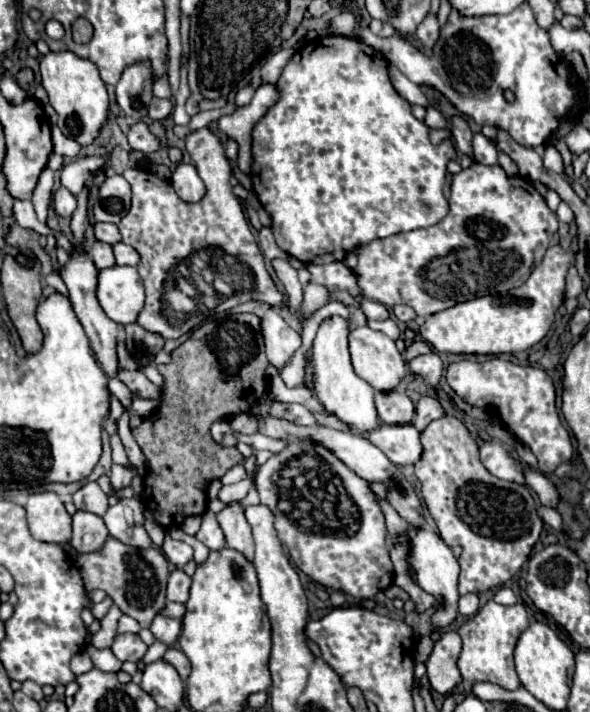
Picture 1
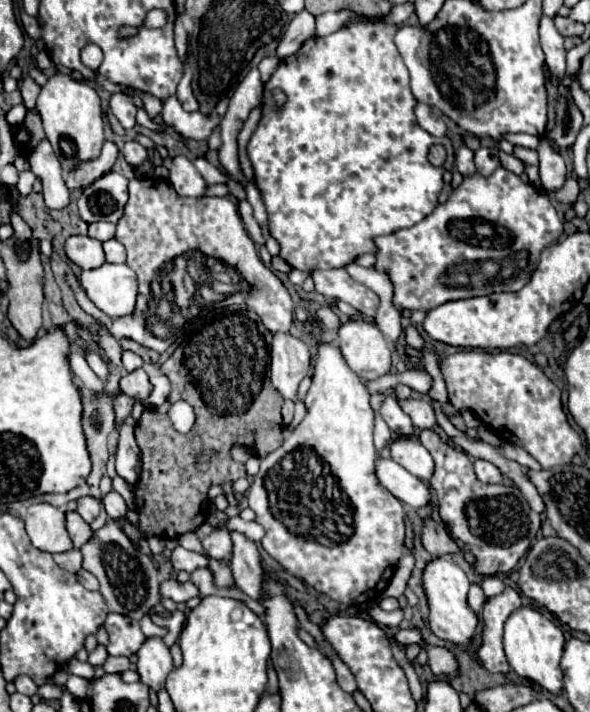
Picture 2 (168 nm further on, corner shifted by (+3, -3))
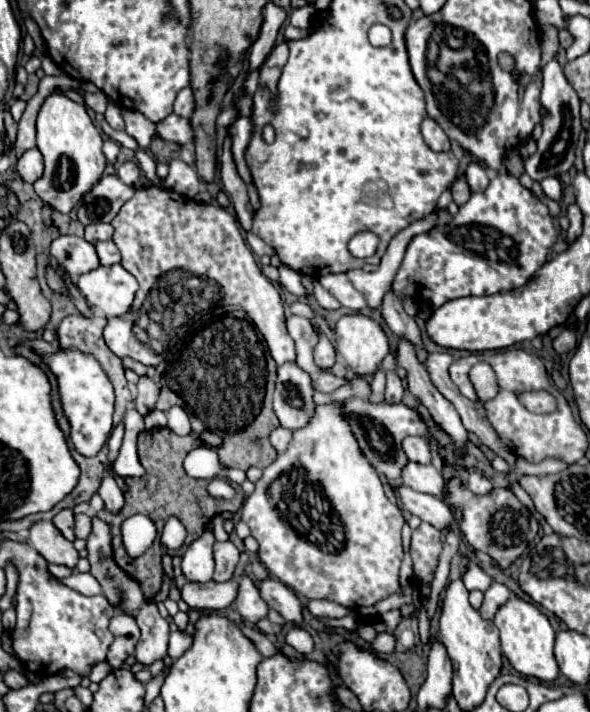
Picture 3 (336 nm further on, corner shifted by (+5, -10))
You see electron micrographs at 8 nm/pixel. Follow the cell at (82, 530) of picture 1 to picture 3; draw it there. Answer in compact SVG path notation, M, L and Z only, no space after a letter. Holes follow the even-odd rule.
M65 508L61 510L57 516L53 516L53 524L59 528L59 532L67 538L67 540L75 540L75 534L73 534L73 510Z

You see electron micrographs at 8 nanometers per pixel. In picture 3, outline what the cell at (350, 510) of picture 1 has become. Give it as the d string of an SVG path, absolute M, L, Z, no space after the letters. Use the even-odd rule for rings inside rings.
M327 404L327 406L317 406L313 420L297 430L293 434L293 440L289 444L289 448L277 456L277 460L263 470L261 480L255 484L255 492L251 496L245 498L243 508L241 508L241 520L251 528L251 536L259 542L259 558L265 564L265 568L269 570L269 574L273 578L279 578L285 586L289 586L293 592L303 594L305 598L325 598L331 600L335 604L341 604L345 608L365 608L365 606L373 606L381 600L385 600L389 594L399 590L399 568L403 562L403 544L401 544L401 526L403 526L403 516L401 510L397 506L393 506L389 502L389 498L385 496L383 484L377 476L377 472L371 468L371 464L365 460L365 456L361 454L357 440L351 432L351 426L347 424L347 420L341 416L343 406L341 404Z

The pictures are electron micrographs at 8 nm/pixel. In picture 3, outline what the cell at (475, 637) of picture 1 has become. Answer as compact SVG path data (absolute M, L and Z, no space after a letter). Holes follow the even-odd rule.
M493 582L491 588L485 590L485 600L483 600L481 608L479 608L481 616L487 618L487 620L493 620L497 608L503 606L509 600L509 596L511 596L511 592L507 590L507 586L503 586L499 582Z

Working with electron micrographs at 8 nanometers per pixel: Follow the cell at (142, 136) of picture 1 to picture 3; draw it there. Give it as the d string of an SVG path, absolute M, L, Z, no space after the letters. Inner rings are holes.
M125 162L125 164L121 164L121 166L117 168L117 176L119 176L119 180L123 180L123 184L133 186L133 184L139 180L141 170L139 170L139 166L133 164L133 162Z

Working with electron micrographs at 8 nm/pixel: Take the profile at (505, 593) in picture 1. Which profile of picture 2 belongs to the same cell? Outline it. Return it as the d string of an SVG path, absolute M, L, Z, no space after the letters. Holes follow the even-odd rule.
M485 577L483 579L483 591L487 597L497 597L497 593L505 591L505 583L499 577Z

